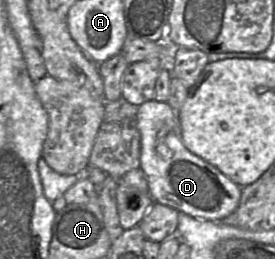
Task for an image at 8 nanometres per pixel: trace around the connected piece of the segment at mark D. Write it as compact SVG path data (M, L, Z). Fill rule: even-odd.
M152 99L139 105L137 127L141 134L139 168L147 176L148 193L154 203L170 206L200 220L217 222L237 209L242 188L185 147L178 113L167 102Z

